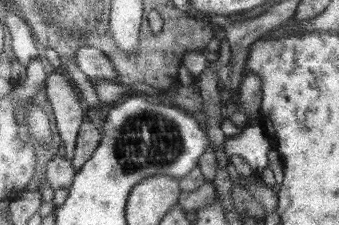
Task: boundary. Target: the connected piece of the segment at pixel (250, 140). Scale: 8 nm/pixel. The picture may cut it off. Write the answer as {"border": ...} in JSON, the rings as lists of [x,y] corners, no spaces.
{"border":[[[258,117],[250,118],[243,126],[239,135],[232,136],[225,141],[224,151],[226,155],[242,156],[250,164],[250,169],[260,175],[261,171],[268,166],[266,153],[274,148],[270,138],[265,136]]]}

